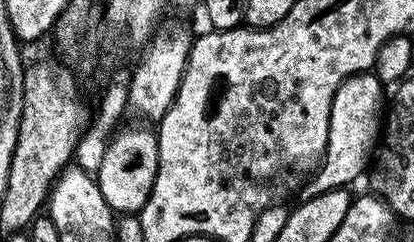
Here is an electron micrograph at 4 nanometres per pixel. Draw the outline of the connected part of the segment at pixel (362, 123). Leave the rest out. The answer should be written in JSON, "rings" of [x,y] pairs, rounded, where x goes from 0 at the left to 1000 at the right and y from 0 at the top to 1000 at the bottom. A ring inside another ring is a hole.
{"rings":[[[903,298],[848,310],[812,372],[792,500],[792,599],[768,694],[773,707],[729,773],[725,835],[739,839],[773,798],[836,777],[845,769],[843,756],[879,727],[913,603],[925,525],[925,372],[923,335]]]}

